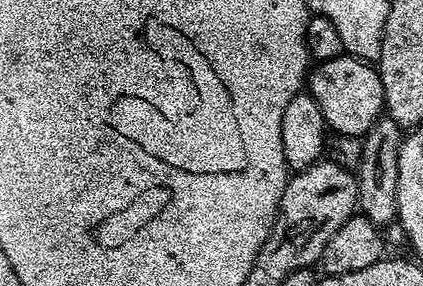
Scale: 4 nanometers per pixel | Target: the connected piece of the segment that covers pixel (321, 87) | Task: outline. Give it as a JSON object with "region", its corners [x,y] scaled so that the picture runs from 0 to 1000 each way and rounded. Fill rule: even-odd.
{"region":[[[825,189],[749,213],[728,252],[728,329],[757,371],[783,465],[858,479],[908,392],[908,301],[891,234]]]}

